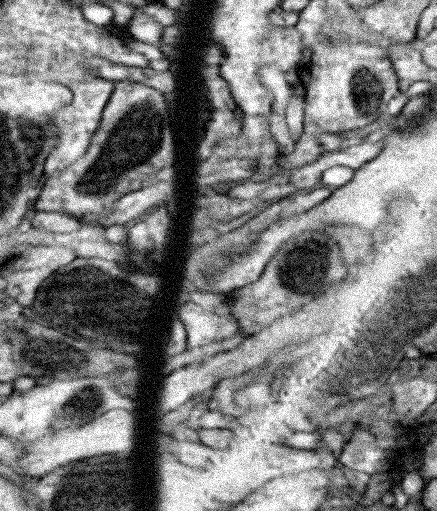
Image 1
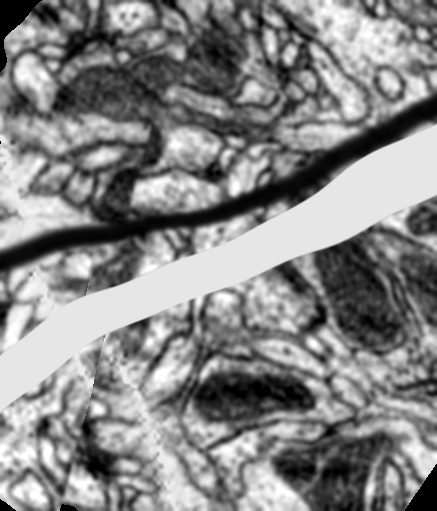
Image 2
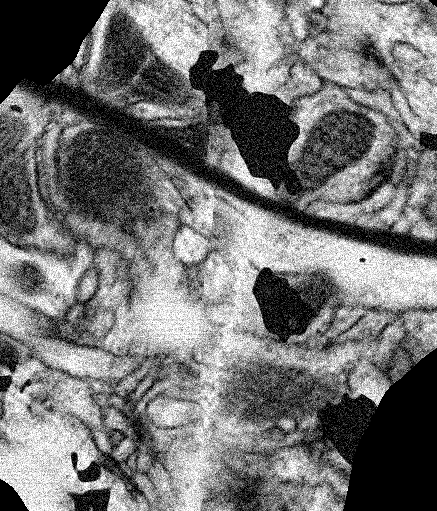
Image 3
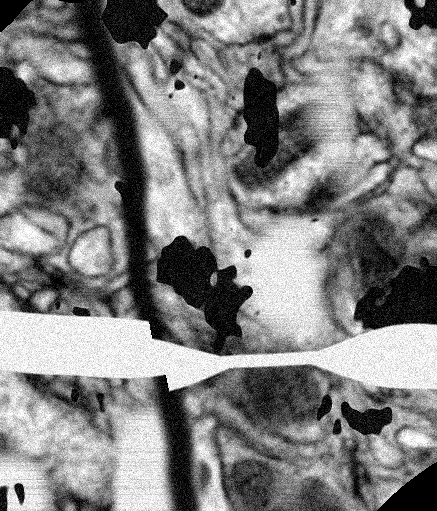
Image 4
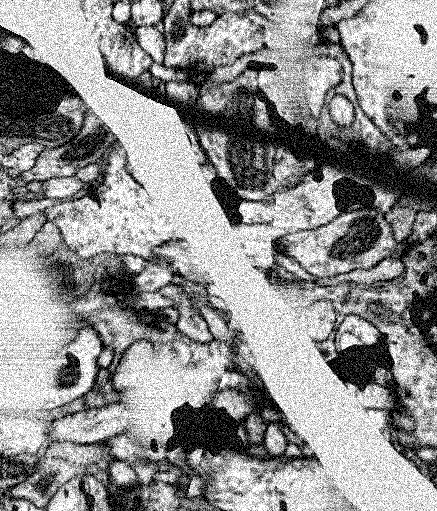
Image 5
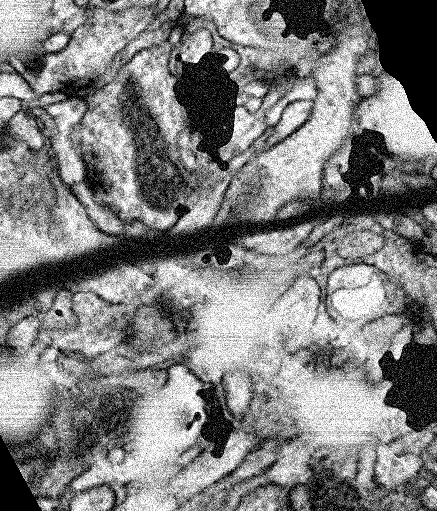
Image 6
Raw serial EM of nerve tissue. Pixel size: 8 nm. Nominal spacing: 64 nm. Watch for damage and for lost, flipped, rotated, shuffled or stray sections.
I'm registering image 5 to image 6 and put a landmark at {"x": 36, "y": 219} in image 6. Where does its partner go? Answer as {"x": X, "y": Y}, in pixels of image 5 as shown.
{"x": 93, "y": 146}

